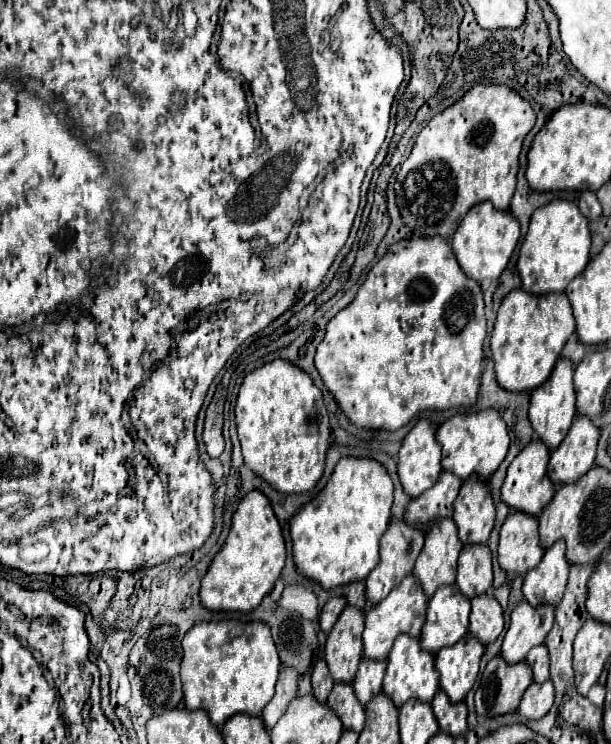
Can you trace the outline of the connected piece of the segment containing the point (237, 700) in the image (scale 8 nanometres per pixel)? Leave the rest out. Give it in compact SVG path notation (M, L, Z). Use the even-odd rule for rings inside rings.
M199 622L183 638L181 682L185 706L205 710L215 726L225 724L237 712L259 716L275 694L279 654L271 632L263 622Z

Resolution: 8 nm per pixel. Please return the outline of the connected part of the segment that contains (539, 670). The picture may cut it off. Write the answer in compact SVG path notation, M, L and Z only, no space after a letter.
M539 644L535 646L525 662L531 666L531 672L533 672L533 680L535 682L545 682L549 678L549 652L545 648L545 644Z

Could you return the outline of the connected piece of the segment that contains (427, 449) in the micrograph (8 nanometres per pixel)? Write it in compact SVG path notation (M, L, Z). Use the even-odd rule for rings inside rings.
M427 418L419 422L405 436L397 456L397 474L403 492L411 498L431 488L441 474L441 448L435 440L435 430L431 424L423 424L429 422Z

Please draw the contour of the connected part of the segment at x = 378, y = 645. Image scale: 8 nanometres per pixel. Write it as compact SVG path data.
M413 574L405 576L399 586L395 586L385 600L375 604L365 612L365 632L363 632L363 656L371 660L385 660L393 640L399 634L409 634L409 636L419 636L421 626L425 622L425 612L427 612L427 596L421 590L419 580L415 580Z

